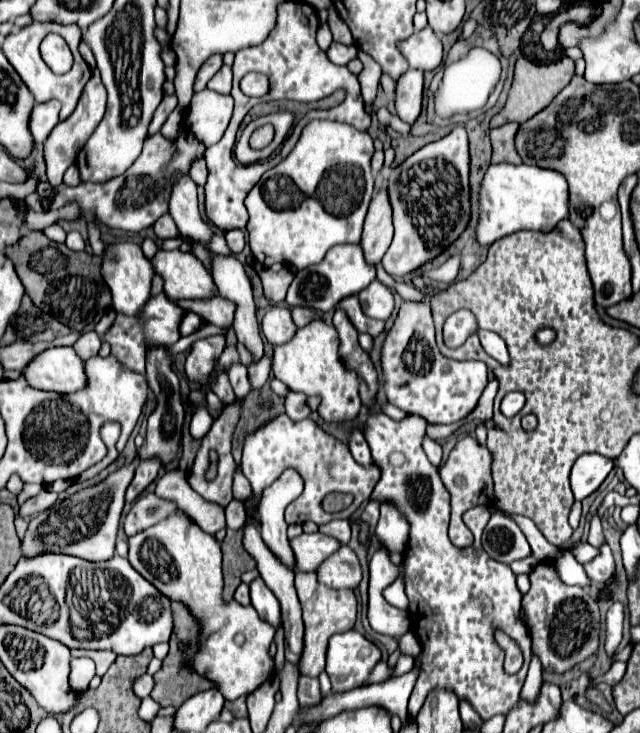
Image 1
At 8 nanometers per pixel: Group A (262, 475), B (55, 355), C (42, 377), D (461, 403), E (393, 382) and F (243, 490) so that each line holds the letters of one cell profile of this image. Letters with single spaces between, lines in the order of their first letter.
A
B C
D E
F

